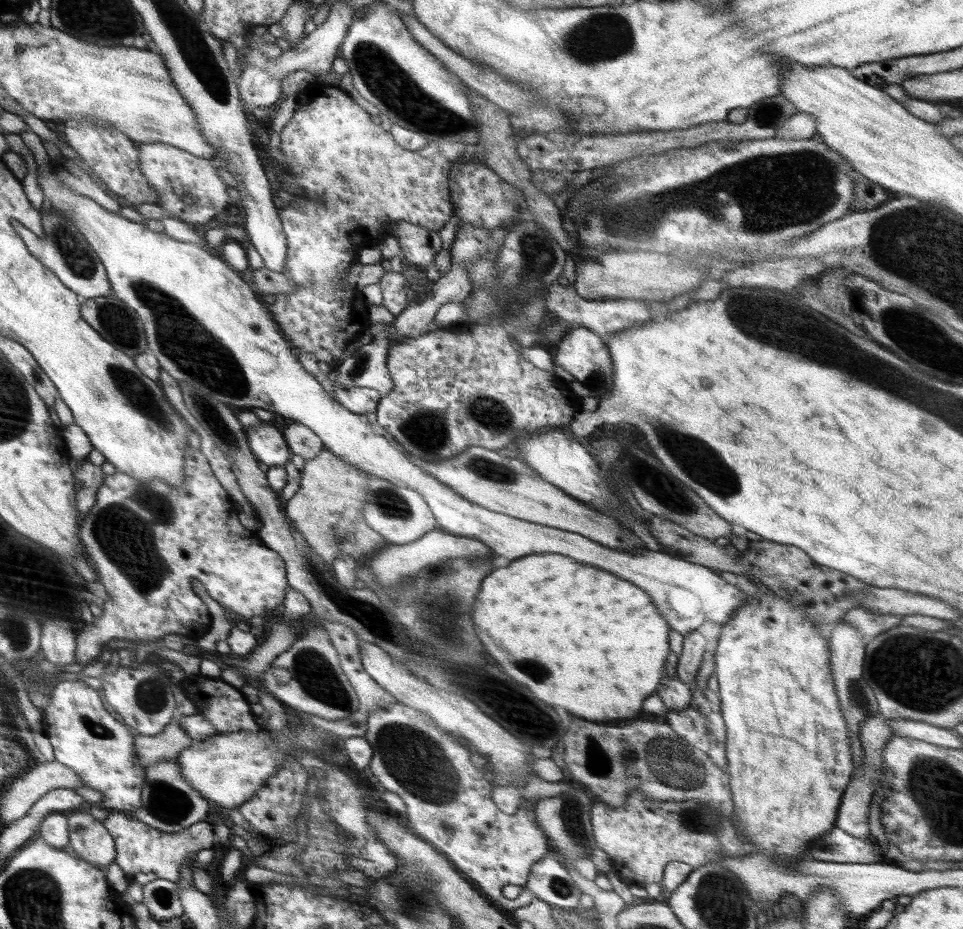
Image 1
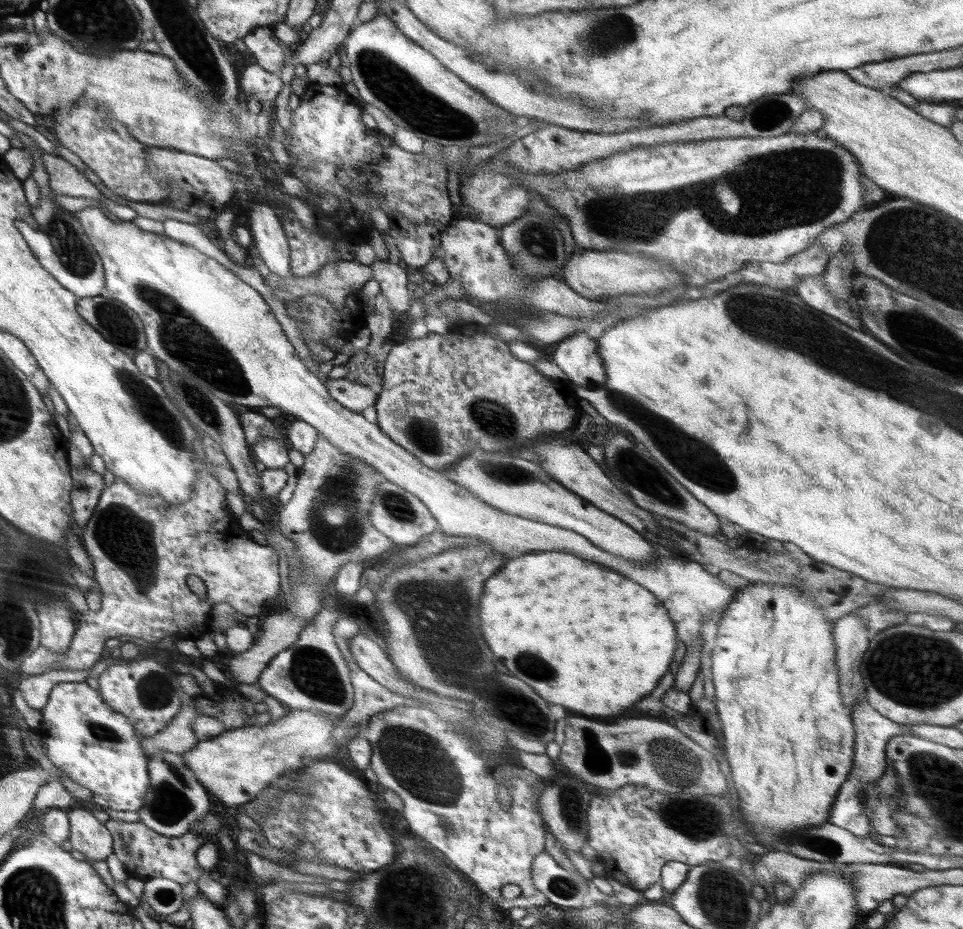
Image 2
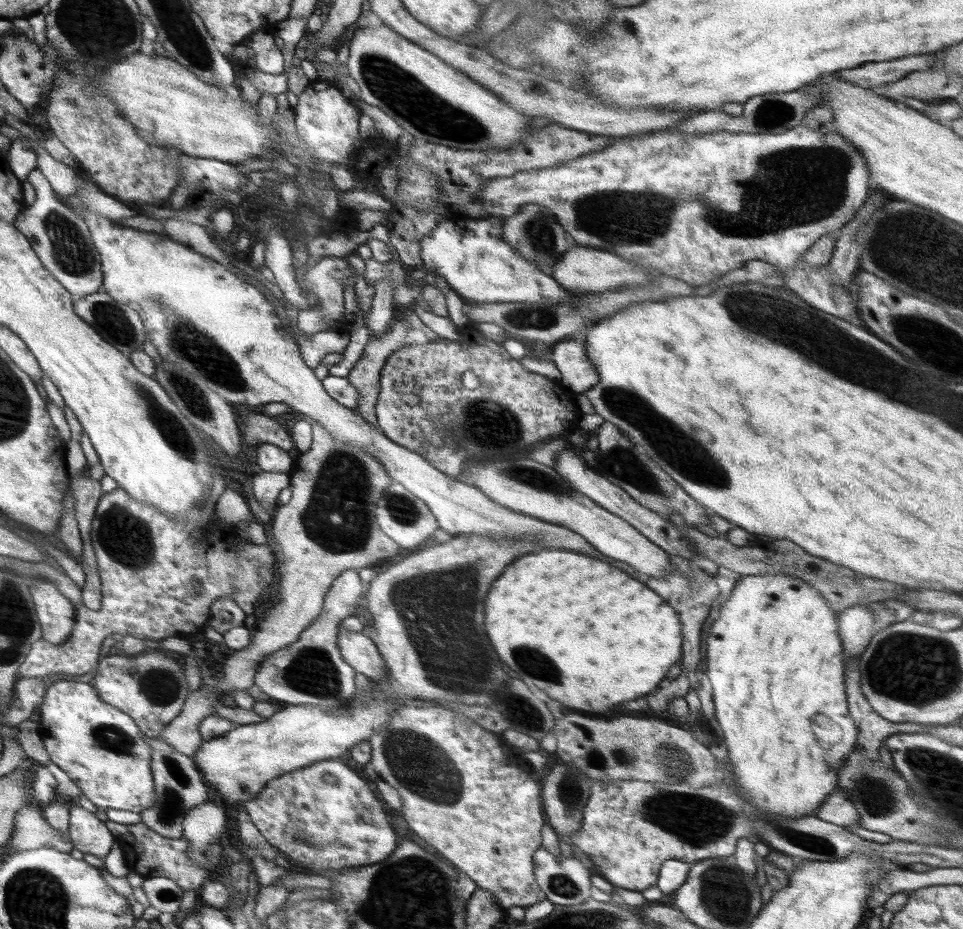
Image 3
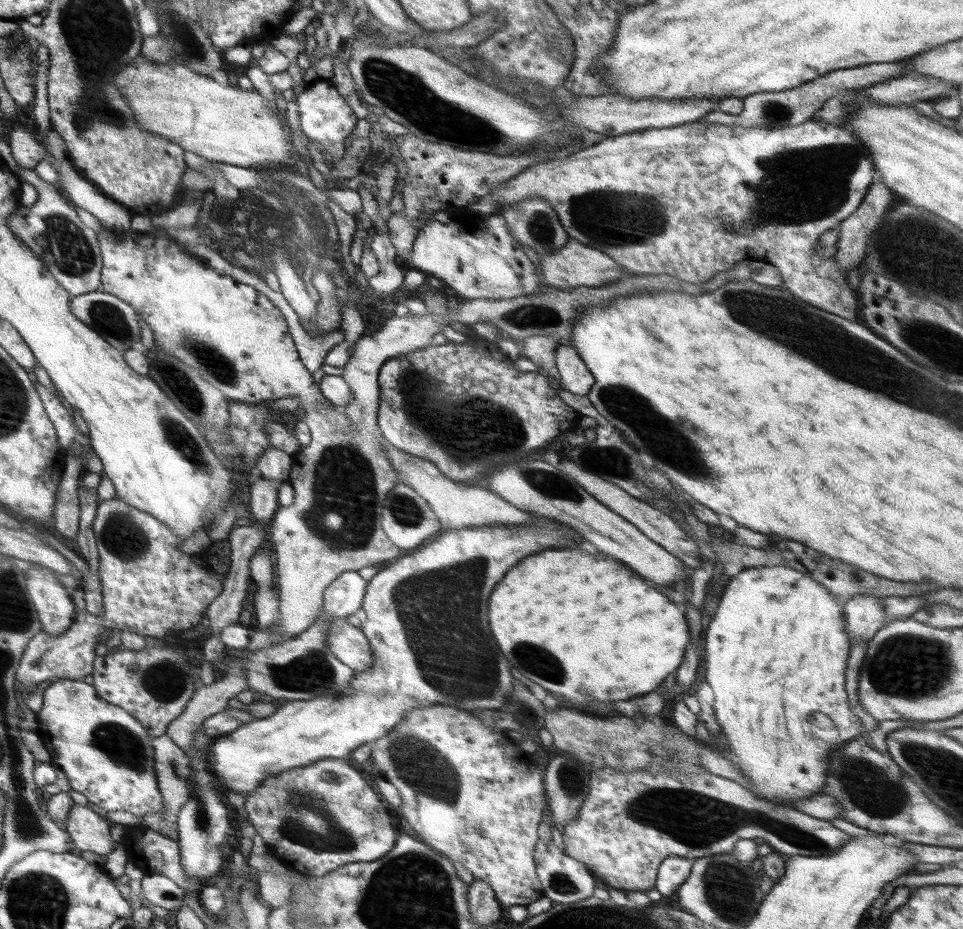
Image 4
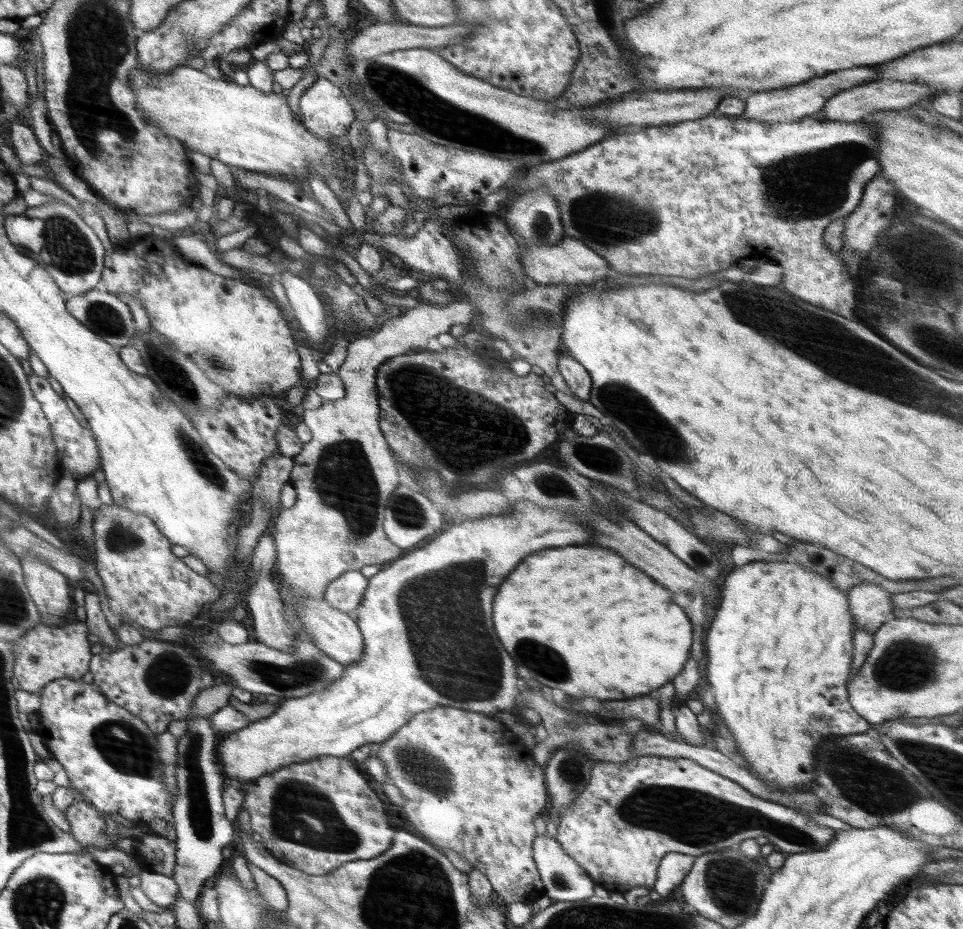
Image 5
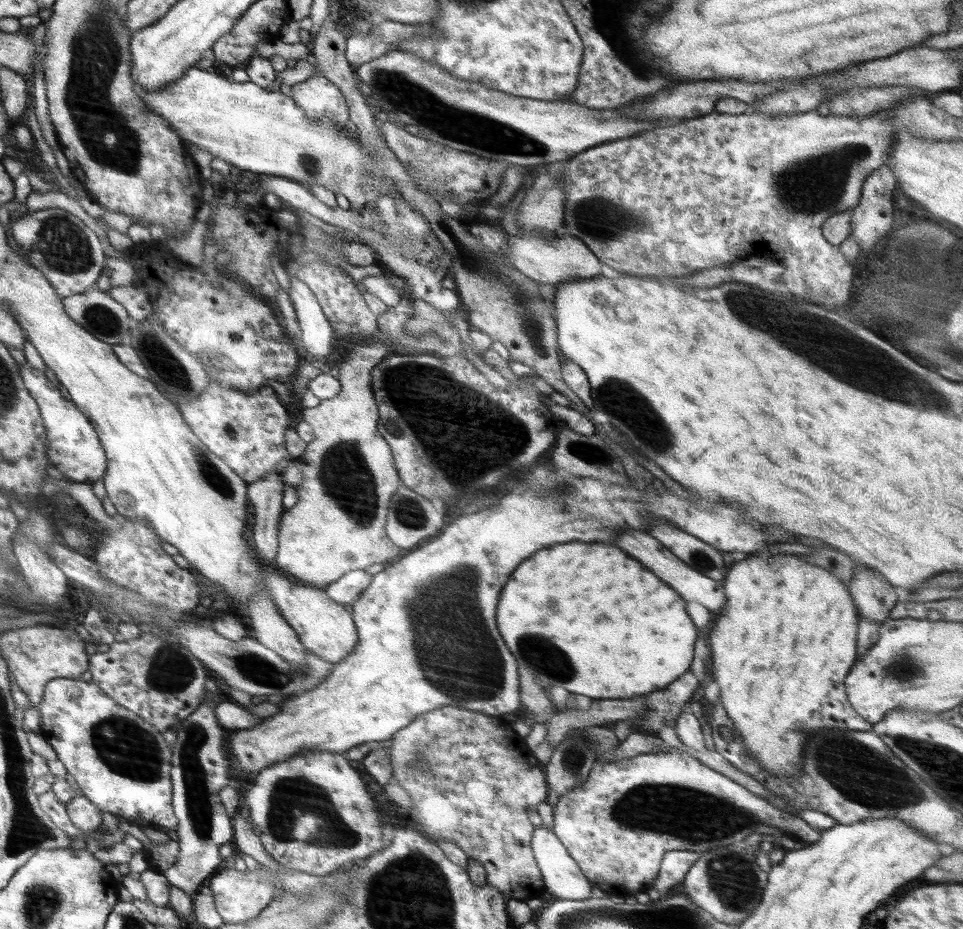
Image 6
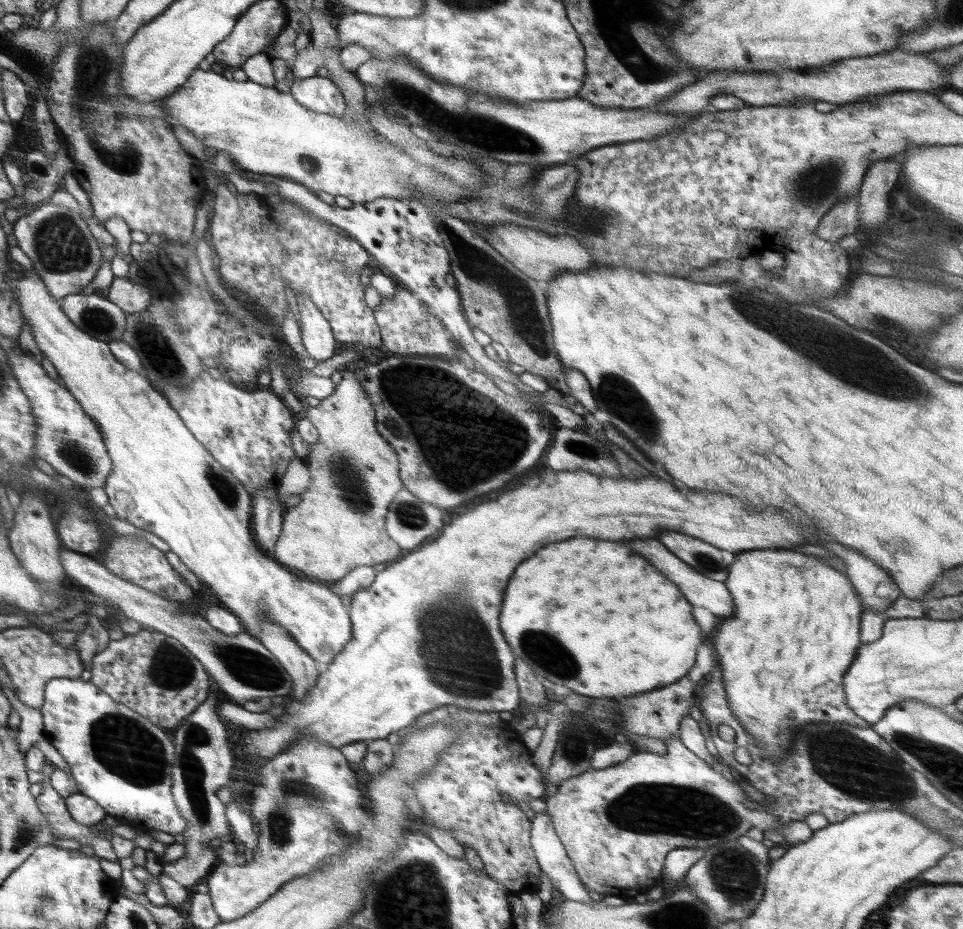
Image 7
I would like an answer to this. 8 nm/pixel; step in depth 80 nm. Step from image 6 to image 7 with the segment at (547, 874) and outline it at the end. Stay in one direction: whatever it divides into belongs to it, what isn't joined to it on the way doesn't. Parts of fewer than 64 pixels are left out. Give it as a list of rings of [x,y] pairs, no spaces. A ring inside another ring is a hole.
[[[536,812],[531,821],[531,847],[539,868],[548,876],[553,888],[566,900],[593,903],[569,860],[564,845],[555,833],[552,819],[547,812]]]

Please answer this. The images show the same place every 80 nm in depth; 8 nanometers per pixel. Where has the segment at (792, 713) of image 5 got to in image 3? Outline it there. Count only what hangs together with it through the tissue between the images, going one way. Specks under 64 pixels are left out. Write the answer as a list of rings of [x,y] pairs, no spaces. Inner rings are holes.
[[[784,572],[776,574],[755,574],[752,576],[741,575],[740,580],[736,583],[729,596],[722,598],[722,607],[720,609],[720,617],[712,624],[709,630],[706,646],[708,647],[708,678],[714,690],[713,699],[715,706],[715,715],[720,723],[720,728],[724,731],[722,741],[725,742],[728,751],[728,762],[730,769],[734,774],[736,785],[743,791],[743,796],[751,803],[759,808],[764,816],[770,818],[779,818],[779,816],[791,816],[792,818],[800,818],[801,816],[814,815],[819,804],[826,800],[826,797],[834,792],[837,786],[837,774],[847,761],[849,754],[855,749],[857,743],[857,727],[855,720],[850,716],[847,705],[847,692],[845,689],[845,664],[843,663],[843,644],[839,635],[837,623],[838,613],[828,607],[826,599],[822,595],[811,588],[798,576],[792,576]],[[824,714],[830,716],[828,720],[832,724],[836,724],[840,728],[840,740],[834,744],[822,742],[818,738],[818,734],[814,736],[810,732],[810,728],[816,732],[817,716]]]

